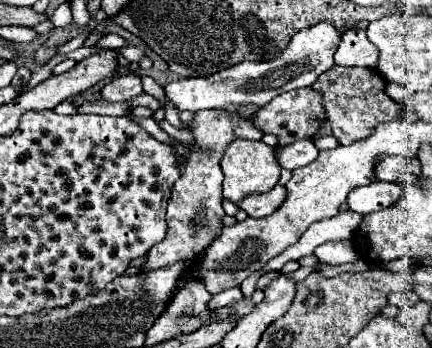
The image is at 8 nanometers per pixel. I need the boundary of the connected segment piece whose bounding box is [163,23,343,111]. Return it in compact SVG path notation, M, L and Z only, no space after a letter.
M317 23L309 29L295 33L279 59L275 57L269 61L243 61L209 77L187 77L167 83L163 91L165 97L173 101L175 107L181 111L223 109L225 105L243 105L243 103L253 103L257 107L263 107L281 93L313 85L321 73L331 69L333 53L337 51L341 37L343 37L343 29L337 29L331 23Z

